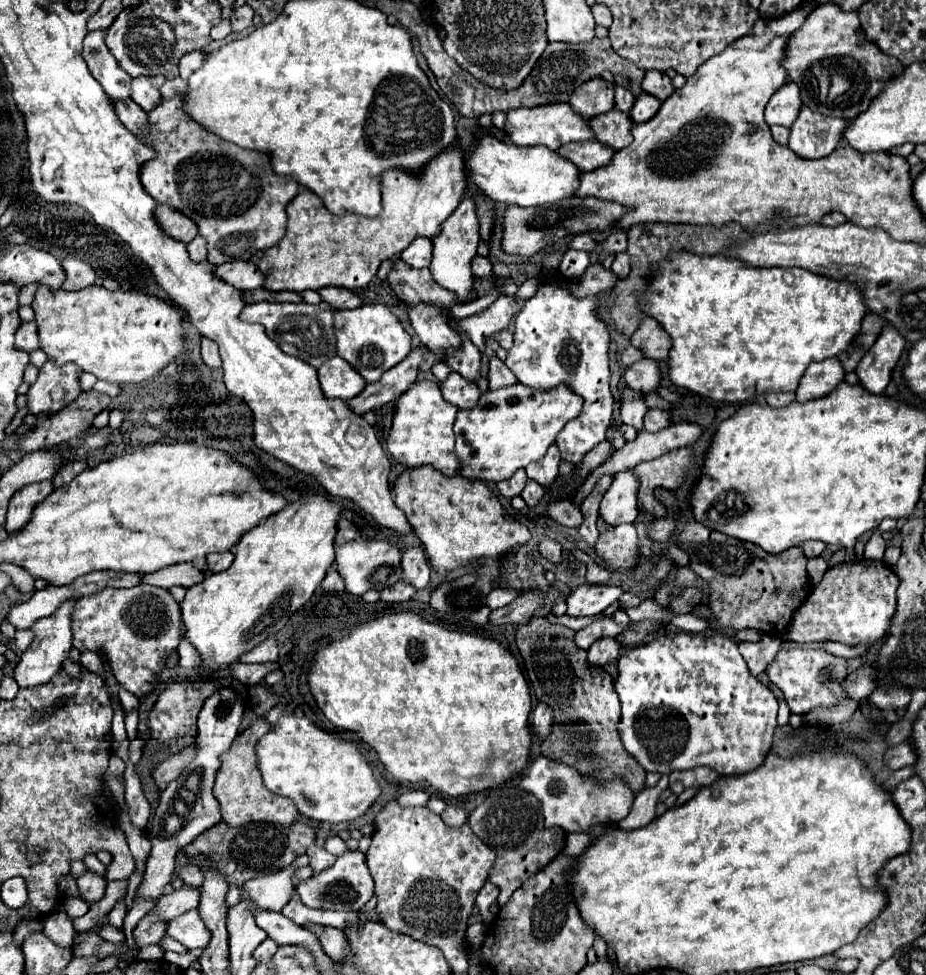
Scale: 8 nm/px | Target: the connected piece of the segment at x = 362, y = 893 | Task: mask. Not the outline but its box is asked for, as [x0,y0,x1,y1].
[296,851,374,911]

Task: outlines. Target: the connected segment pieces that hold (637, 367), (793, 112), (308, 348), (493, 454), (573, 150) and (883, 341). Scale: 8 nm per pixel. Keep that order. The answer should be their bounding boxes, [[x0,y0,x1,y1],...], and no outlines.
[[624,359,662,393],[766,83,800,127],[244,303,336,367],[454,385,584,483],[558,139,614,171],[856,323,906,395]]

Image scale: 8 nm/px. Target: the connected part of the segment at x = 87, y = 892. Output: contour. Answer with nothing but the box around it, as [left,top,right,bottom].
[78,869,106,903]

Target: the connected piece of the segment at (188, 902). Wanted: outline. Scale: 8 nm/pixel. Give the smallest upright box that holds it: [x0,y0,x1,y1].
[152,885,200,921]

